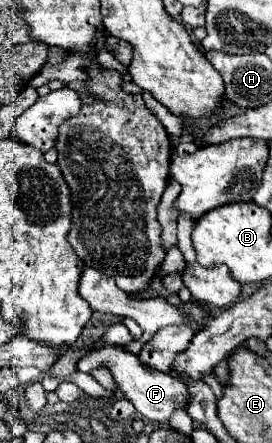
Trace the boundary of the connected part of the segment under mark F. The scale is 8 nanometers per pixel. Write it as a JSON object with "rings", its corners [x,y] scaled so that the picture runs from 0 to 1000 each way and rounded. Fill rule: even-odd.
{"rings":[[[390,777],[375,786],[331,790],[309,808],[287,813],[287,835],[294,840],[338,840],[346,831],[368,831],[368,826],[382,826],[382,831],[397,831],[412,840],[412,853],[441,871],[456,898],[471,907],[485,907],[493,921],[500,921],[500,930],[515,939],[544,944],[544,948],[574,948],[574,953],[618,957],[618,948],[625,948],[625,939],[632,939],[632,930],[647,921],[684,921],[676,916],[676,898],[691,898],[684,871],[662,858],[632,853],[625,844],[596,844],[581,835],[559,835],[500,799],[471,795],[456,781]],[[647,885],[662,885],[654,898],[647,898]]]}

